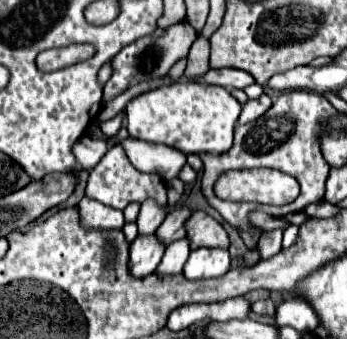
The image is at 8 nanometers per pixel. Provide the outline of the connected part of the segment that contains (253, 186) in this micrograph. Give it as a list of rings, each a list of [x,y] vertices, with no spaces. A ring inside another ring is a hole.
[[[277,169],[229,171],[215,183],[217,197],[225,201],[247,201],[261,205],[287,205],[297,199],[299,192],[297,179]]]

